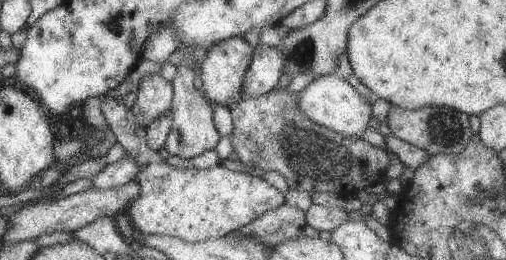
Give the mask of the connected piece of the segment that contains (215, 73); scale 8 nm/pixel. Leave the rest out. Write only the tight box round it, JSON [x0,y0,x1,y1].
[201,35,254,108]

